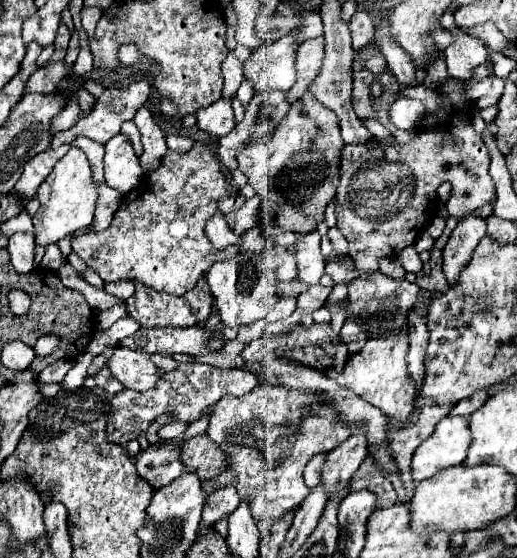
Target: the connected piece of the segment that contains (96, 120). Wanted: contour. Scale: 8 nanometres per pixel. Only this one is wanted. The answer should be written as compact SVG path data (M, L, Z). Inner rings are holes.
M145 77L139 79L139 81L133 81L133 83L129 83L129 85L121 85L121 87L107 89L107 91L99 97L97 109L93 109L87 117L81 117L71 129L55 133L51 147L57 149L57 147L63 145L63 143L69 143L69 145L71 145L71 141L73 141L77 135L87 135L87 137L91 137L91 139L95 139L95 141L99 141L99 143L107 143L113 135L117 135L117 133L121 131L121 125L123 125L125 121L133 119L135 113L147 103L149 93L151 93L151 83L149 83L149 79L145 79Z

